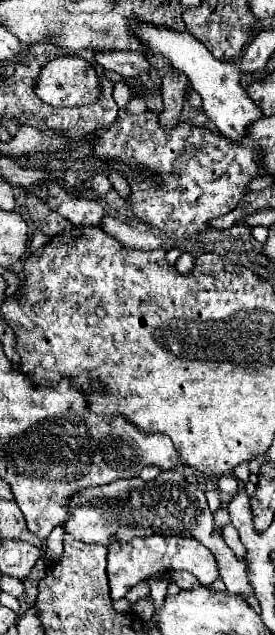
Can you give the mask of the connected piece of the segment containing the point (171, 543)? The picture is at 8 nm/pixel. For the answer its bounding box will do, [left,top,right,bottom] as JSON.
[108,534,220,600]

